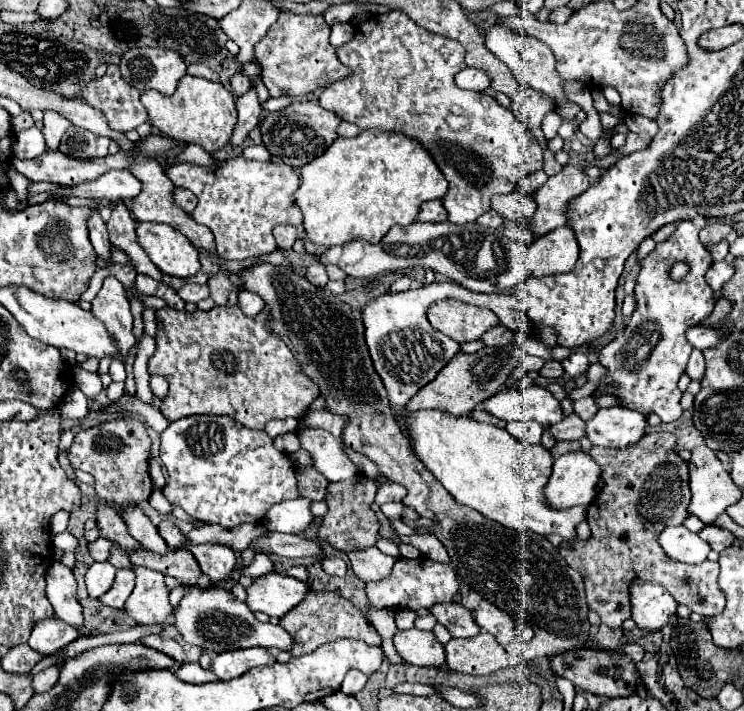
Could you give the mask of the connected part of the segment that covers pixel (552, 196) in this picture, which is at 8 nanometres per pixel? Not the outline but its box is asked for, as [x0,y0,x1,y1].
[520,165,590,235]

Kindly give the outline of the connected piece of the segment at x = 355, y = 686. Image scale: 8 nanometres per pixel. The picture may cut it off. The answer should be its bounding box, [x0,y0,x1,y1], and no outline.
[340,669,368,695]

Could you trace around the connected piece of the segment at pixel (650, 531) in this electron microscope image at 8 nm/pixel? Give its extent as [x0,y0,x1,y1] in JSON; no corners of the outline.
[560,431,726,629]

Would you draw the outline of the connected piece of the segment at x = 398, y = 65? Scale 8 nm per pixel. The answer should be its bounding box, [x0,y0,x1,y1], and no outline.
[318,11,542,225]

